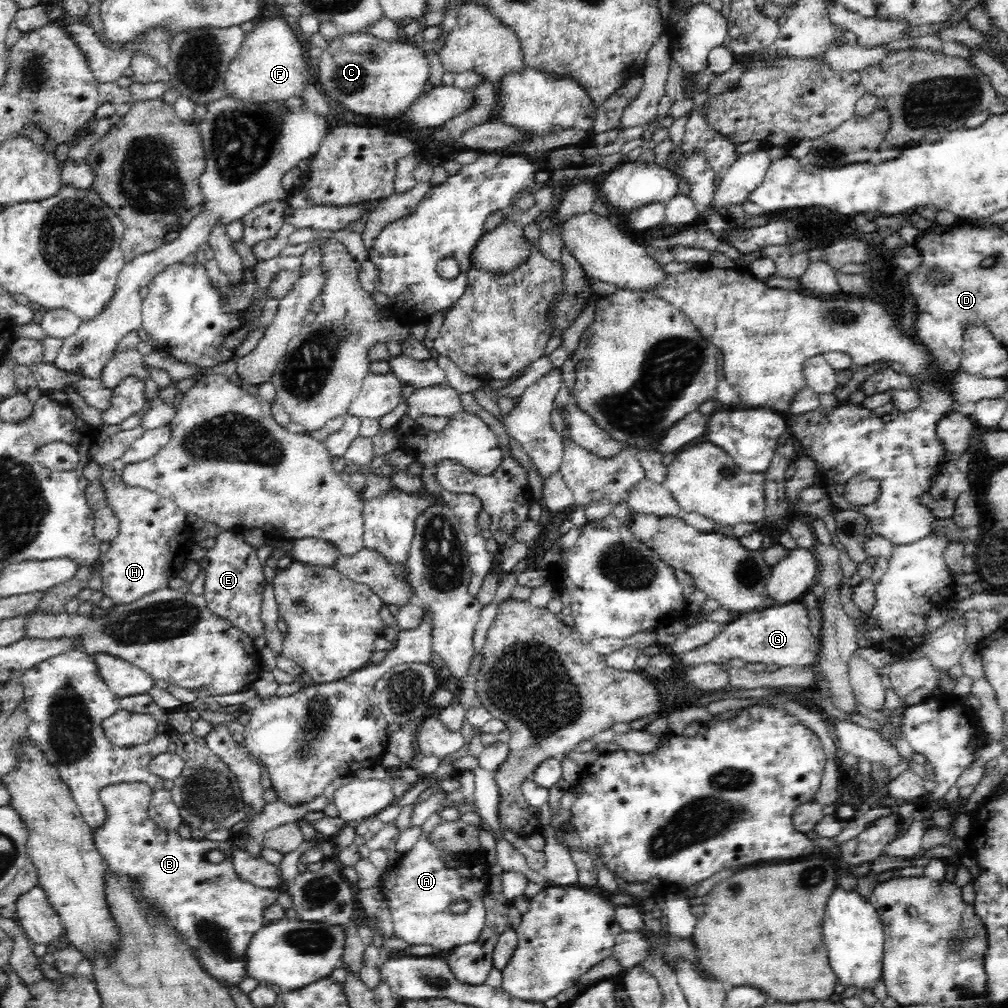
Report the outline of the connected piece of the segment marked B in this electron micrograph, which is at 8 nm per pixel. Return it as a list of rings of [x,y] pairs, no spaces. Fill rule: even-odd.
[[[144,783],[116,784],[104,789],[100,797],[108,809],[108,820],[93,831],[96,848],[110,869],[138,881],[138,889],[142,891],[140,894],[142,905],[148,909],[154,905],[154,909],[162,911],[169,917],[169,926],[179,930],[187,944],[190,944],[194,950],[198,948],[196,956],[200,956],[200,964],[204,964],[204,968],[208,968],[208,972],[212,972],[216,980],[227,988],[238,987],[242,978],[245,978],[245,970],[243,970],[245,949],[248,948],[253,933],[266,924],[264,910],[272,904],[277,904],[276,900],[283,888],[255,887],[237,878],[236,871],[233,870],[233,850],[227,840],[214,841],[205,837],[203,839],[190,837],[186,840],[178,831],[172,832],[156,826],[148,814],[152,796],[152,788],[148,788]],[[215,848],[225,853],[225,858],[220,863],[210,863],[205,858],[205,855]]]

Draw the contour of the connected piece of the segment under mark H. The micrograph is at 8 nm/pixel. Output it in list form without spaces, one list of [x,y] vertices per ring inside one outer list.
[[[169,425],[152,430],[145,430],[141,438],[138,438],[120,458],[110,464],[102,466],[99,476],[101,488],[104,490],[105,506],[112,510],[118,520],[117,535],[110,541],[110,548],[99,556],[102,564],[100,574],[103,578],[101,591],[104,596],[109,596],[115,604],[130,604],[141,596],[168,587],[168,582],[176,578],[179,571],[188,562],[190,554],[194,526],[187,520],[187,512],[184,512],[174,501],[164,498],[160,493],[144,489],[140,485],[128,485],[123,480],[124,467],[132,463],[140,463],[158,455],[171,440],[171,428]]]

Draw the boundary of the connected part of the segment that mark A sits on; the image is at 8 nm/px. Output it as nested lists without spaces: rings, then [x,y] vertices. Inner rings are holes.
[[[439,809],[432,813],[420,826],[422,835],[416,844],[406,852],[398,868],[392,868],[384,882],[382,893],[390,906],[394,920],[394,932],[406,944],[430,944],[435,950],[448,950],[463,944],[475,943],[484,929],[487,918],[485,904],[482,904],[482,890],[486,890],[489,876],[484,872],[482,852],[474,854],[448,854],[441,848],[432,846],[429,832],[443,820]],[[444,860],[456,860],[456,868],[444,868]],[[457,898],[464,898],[469,910],[464,914],[454,914],[447,909]]]

